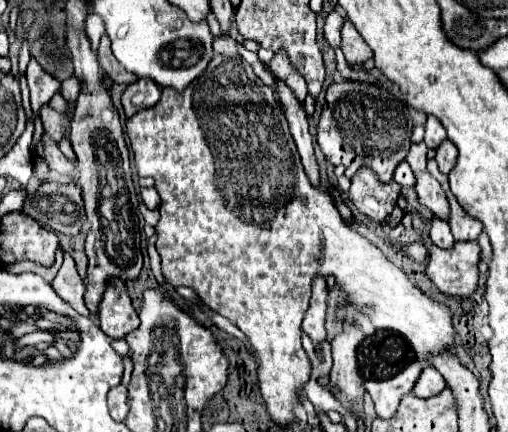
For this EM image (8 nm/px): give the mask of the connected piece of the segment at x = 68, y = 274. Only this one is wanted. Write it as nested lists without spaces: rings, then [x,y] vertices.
[[[64,252],[64,262],[62,268],[58,270],[56,278],[52,280],[52,288],[56,290],[56,294],[60,294],[76,312],[80,312],[82,316],[90,316],[86,304],[84,304],[84,280],[78,276],[76,272],[76,264],[72,260],[72,256],[68,252]]]

